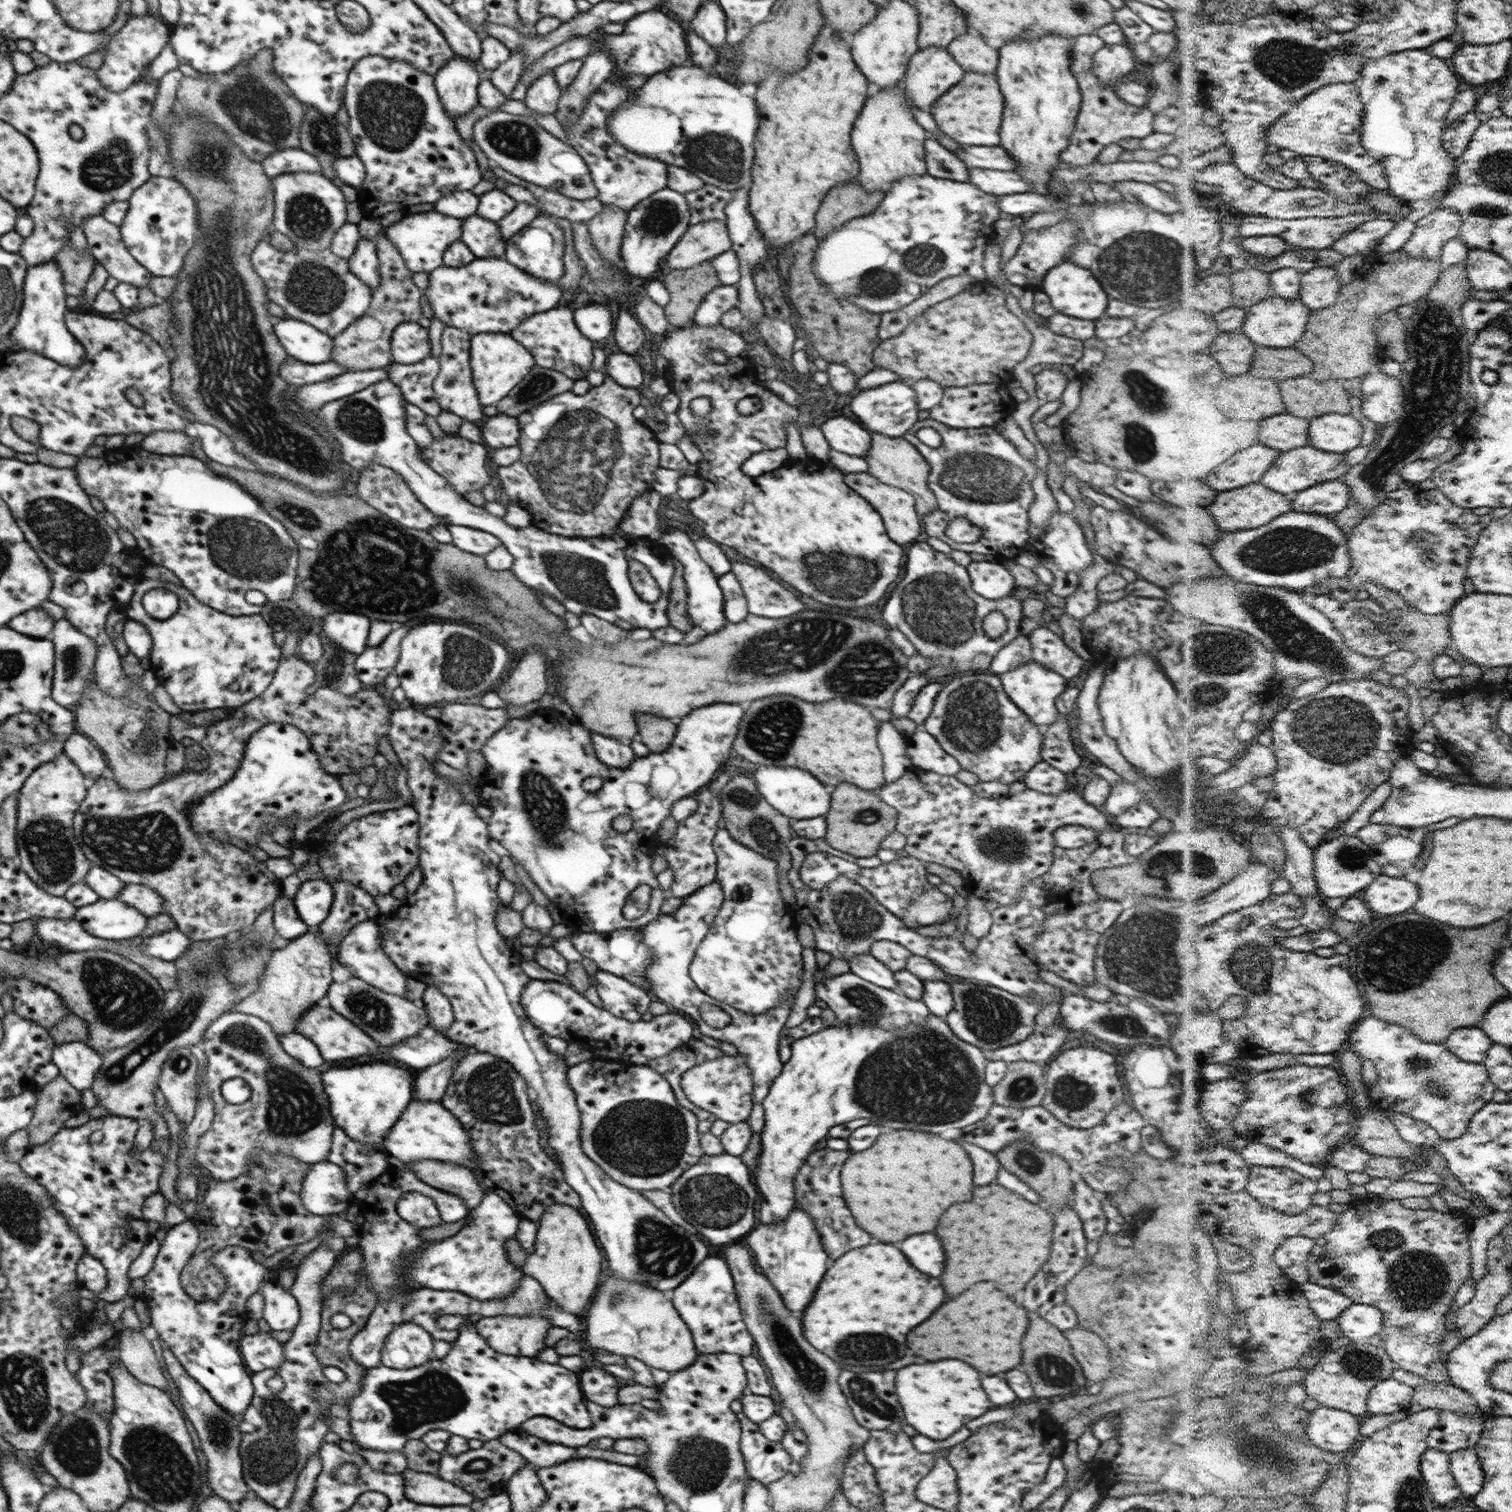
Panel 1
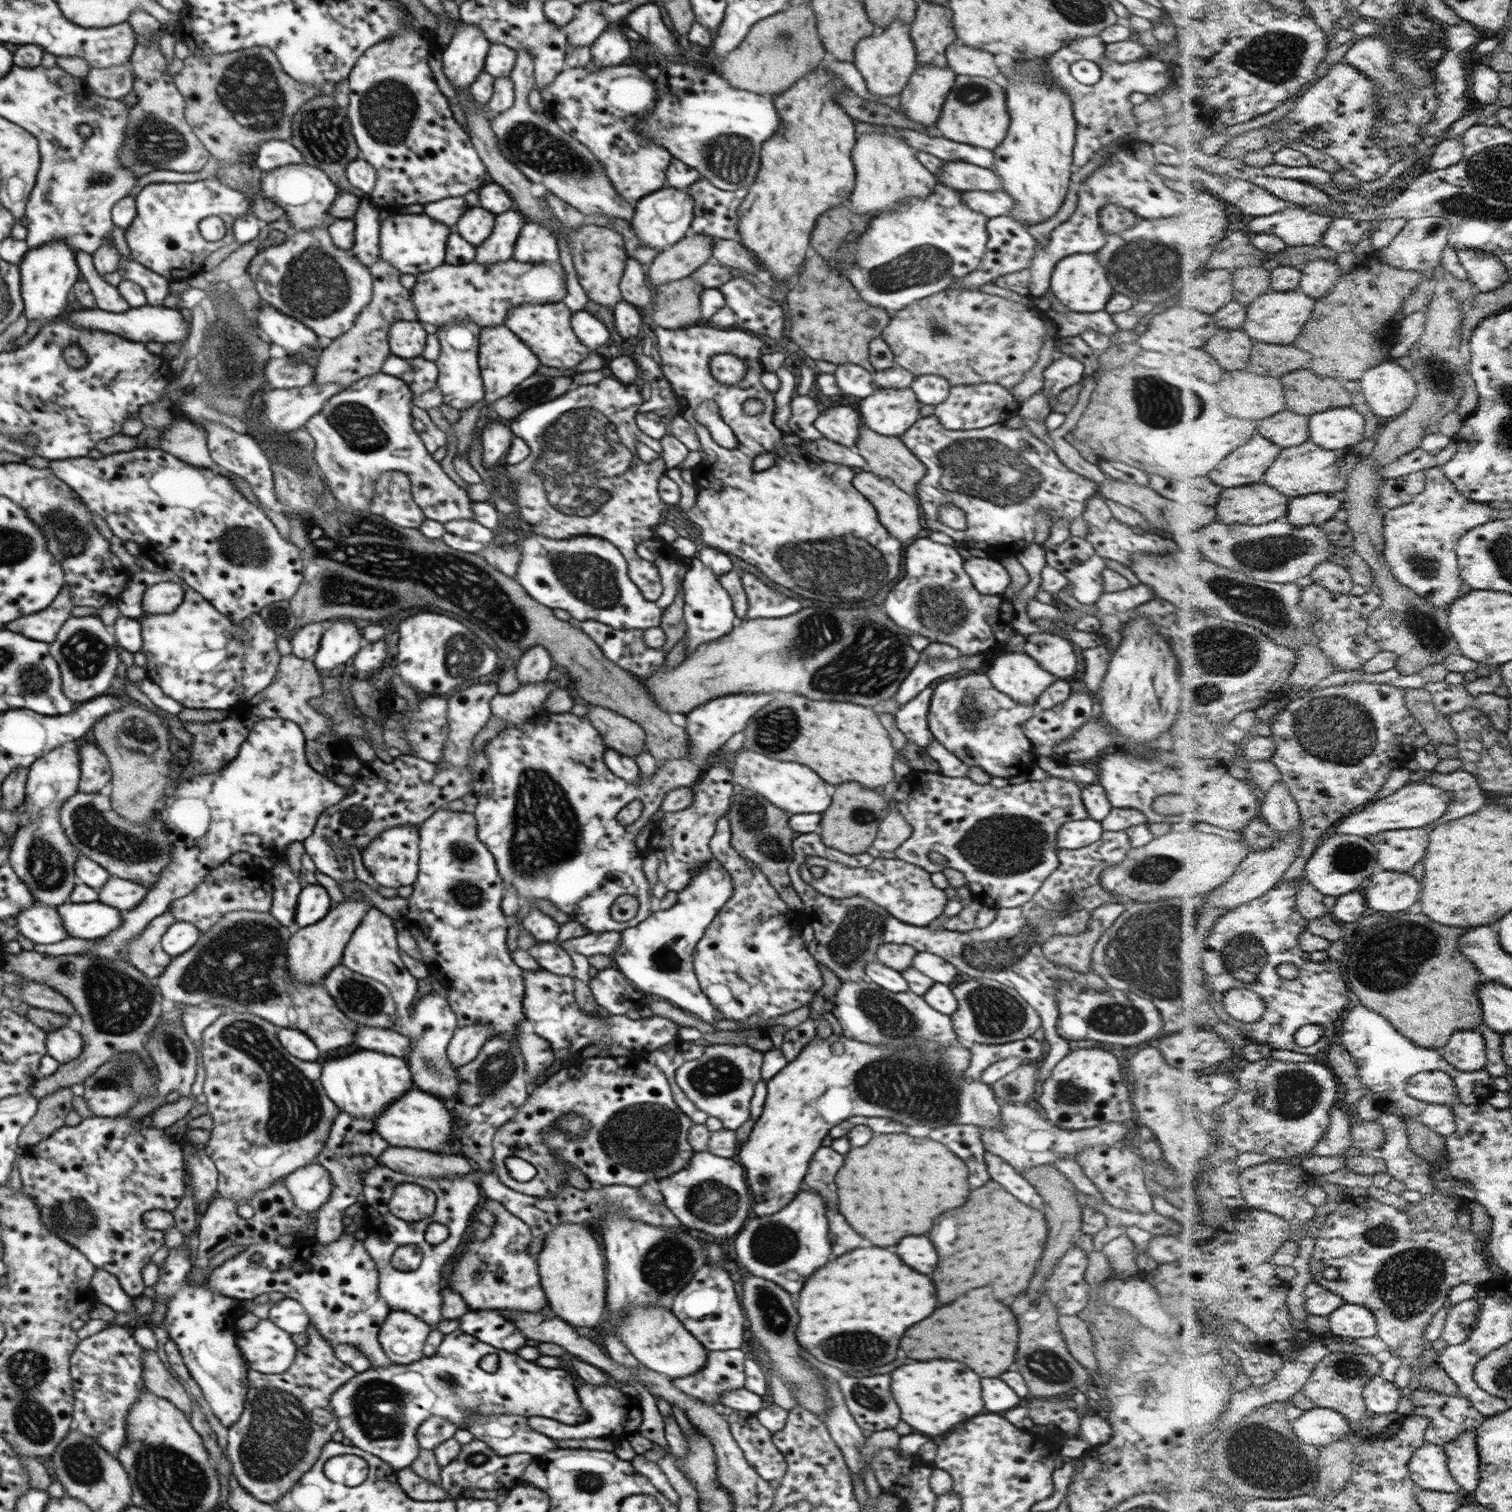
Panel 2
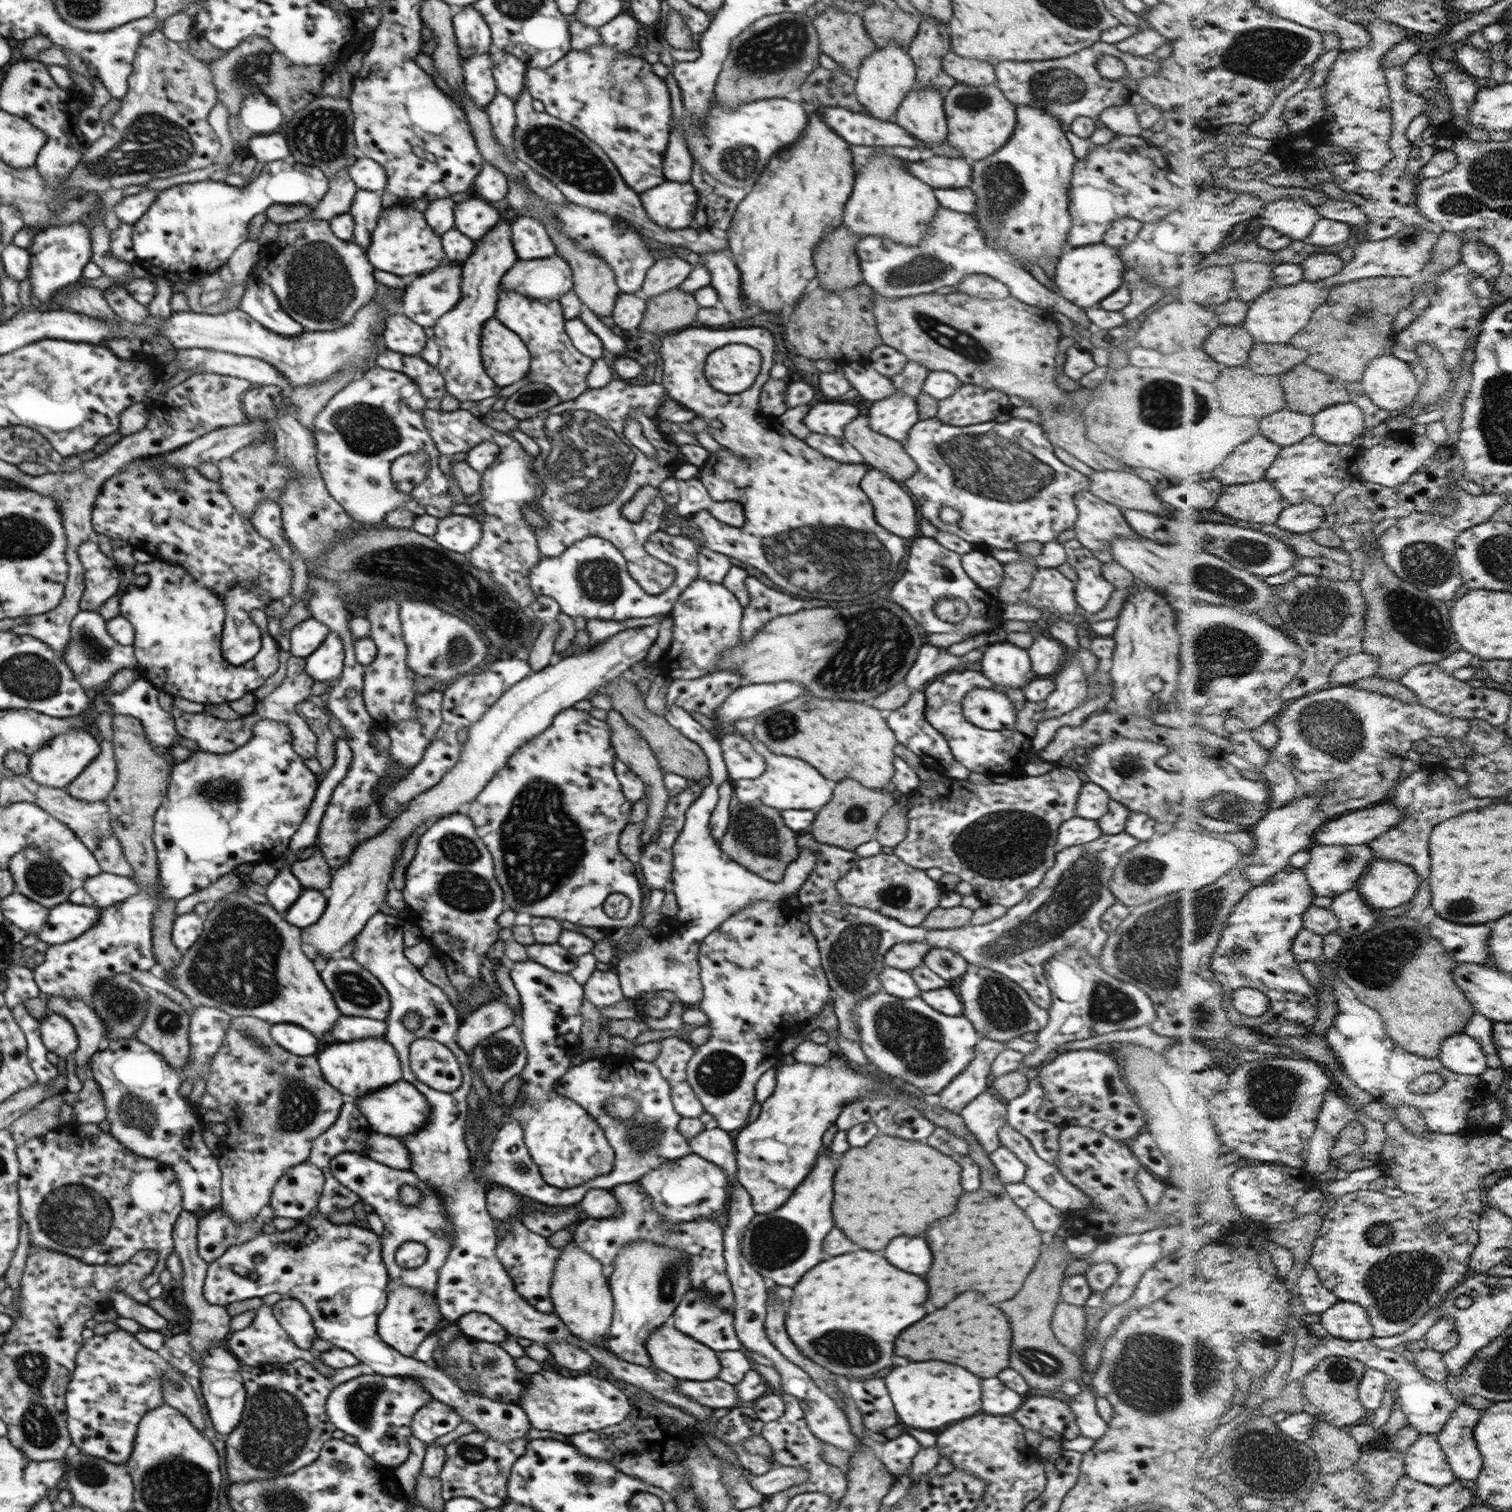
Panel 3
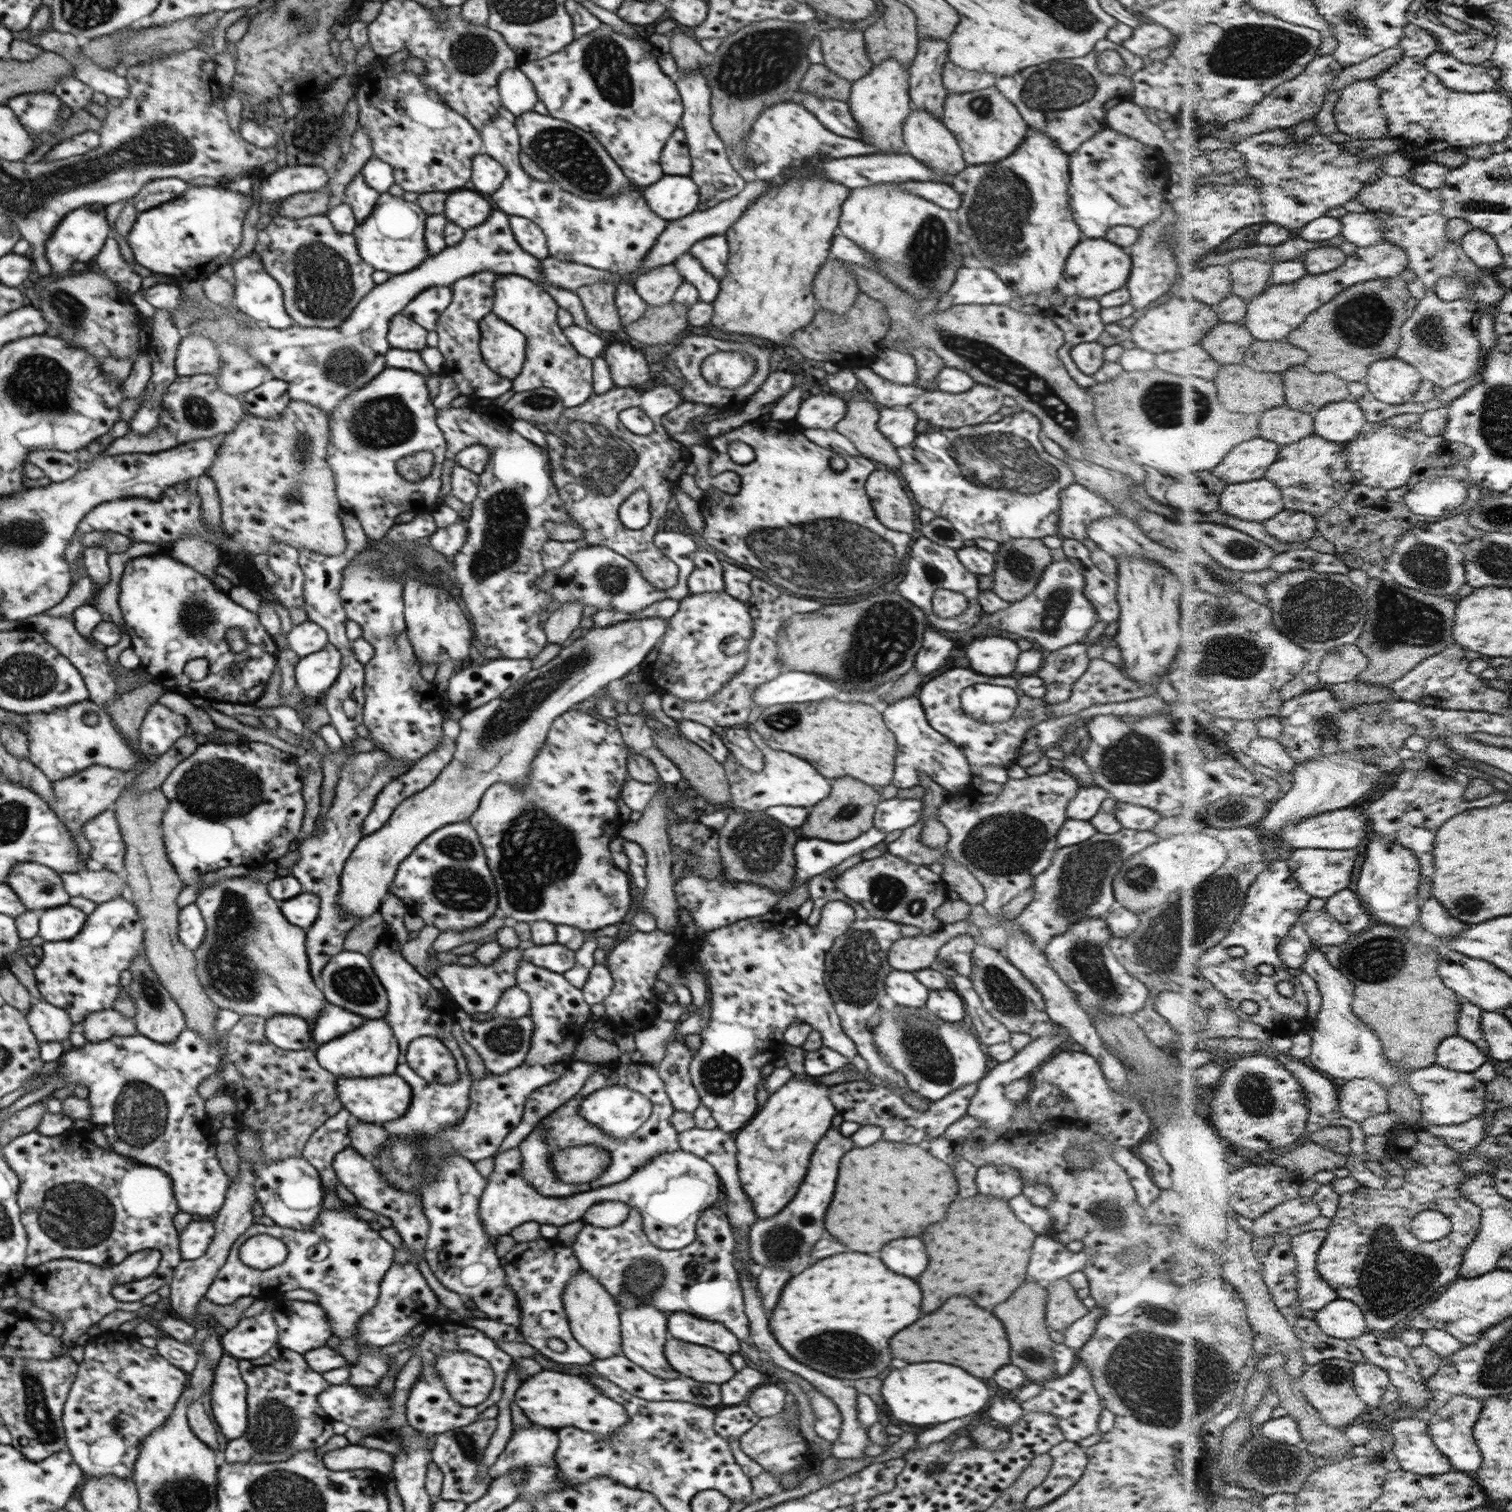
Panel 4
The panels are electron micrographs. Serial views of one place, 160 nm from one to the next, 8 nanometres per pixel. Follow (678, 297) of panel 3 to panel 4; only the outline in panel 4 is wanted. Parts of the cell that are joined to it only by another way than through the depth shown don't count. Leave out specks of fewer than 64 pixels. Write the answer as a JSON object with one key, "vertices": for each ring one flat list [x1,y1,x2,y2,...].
{"vertices":[[672,300,661,306,648,305,635,322,623,325,624,331,633,340,639,338,639,342,651,346,677,343,679,332,688,324,687,311,688,307]]}

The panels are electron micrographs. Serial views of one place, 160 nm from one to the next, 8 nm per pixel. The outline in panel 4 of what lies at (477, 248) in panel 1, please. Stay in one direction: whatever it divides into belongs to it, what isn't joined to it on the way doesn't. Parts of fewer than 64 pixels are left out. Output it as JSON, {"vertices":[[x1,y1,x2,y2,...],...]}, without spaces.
{"vertices":[[470,187,447,192,444,212,448,222,464,231,481,224,492,210,488,197]]}

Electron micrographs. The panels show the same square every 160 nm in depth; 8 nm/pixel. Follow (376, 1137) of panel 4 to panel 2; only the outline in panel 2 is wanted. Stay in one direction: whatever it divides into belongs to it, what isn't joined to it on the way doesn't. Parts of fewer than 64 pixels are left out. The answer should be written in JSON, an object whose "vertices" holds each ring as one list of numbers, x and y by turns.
{"vertices":[[389,1145,379,1154,378,1163,395,1172,421,1178,461,1176,474,1168,471,1162,457,1153,441,1156,426,1150]]}

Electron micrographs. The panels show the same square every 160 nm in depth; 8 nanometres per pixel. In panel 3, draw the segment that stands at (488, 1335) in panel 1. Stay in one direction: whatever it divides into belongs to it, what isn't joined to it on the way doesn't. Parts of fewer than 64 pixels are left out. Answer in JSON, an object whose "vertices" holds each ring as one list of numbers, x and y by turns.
{"vertices":[[468,1312,456,1318,454,1324,460,1328,463,1335,490,1343,499,1344,509,1335,486,1314]]}

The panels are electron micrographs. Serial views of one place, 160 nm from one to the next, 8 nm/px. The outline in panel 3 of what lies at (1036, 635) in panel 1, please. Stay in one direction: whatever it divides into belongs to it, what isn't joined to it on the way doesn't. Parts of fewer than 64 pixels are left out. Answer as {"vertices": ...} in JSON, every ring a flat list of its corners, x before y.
{"vertices":[[1043,633,1033,637,1026,648,1031,670,1037,676,1049,677,1060,671,1066,650,1057,641,1051,640]]}

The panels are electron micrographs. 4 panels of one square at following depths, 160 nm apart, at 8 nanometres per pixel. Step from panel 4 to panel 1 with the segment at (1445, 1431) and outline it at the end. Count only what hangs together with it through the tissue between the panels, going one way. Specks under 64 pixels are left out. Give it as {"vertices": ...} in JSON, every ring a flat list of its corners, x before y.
{"vertices":[[1464,1448,1450,1454,1452,1471,1461,1486,1463,1495,1477,1497,1483,1490,1485,1472,1483,1463,1475,1448]]}

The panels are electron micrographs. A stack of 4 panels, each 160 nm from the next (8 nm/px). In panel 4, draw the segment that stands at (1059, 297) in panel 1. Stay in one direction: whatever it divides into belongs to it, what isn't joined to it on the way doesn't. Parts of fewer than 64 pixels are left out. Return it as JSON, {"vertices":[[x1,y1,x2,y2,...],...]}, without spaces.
{"vertices":[[1101,238,1081,239,1069,252,1064,262,1062,278,1075,288,1081,298,1098,298,1126,283,1130,273,1130,256,1123,253,1122,247]]}

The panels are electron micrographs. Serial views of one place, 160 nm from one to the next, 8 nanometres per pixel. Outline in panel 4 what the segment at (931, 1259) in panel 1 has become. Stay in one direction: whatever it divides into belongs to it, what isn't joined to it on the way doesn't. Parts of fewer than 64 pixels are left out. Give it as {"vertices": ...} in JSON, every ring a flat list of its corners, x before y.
{"vertices":[[899,1238,887,1242,879,1252,881,1262,895,1274,915,1278,925,1270,927,1256,919,1238]]}

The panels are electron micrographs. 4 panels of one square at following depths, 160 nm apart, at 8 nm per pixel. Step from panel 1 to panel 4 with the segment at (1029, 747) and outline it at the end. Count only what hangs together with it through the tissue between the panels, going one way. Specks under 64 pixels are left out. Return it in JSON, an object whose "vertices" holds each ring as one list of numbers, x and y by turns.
{"vertices":[[953,668,943,672,941,676,935,674,928,677,921,685,921,690,917,698,919,699,924,717,928,725,939,734,945,735,955,746,964,749,968,753,969,766,995,766,1009,767,1016,764,1017,752,1025,731,1039,722,1053,718,1048,714,1045,703,1042,698,1033,698,1018,693,1018,703,1010,719,1005,722,979,722,964,714,960,705,960,692,967,686,973,684,993,684,994,686,1004,686,1014,688,1015,680,1012,676,990,677,978,672,973,672,970,668]]}

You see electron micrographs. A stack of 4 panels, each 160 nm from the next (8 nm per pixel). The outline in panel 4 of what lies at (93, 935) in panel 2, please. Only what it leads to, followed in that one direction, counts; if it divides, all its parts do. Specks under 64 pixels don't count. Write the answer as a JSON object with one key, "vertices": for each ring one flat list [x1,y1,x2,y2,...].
{"vertices":[[68,905,42,910,37,935,43,943,69,939,79,933,86,918,83,912]]}

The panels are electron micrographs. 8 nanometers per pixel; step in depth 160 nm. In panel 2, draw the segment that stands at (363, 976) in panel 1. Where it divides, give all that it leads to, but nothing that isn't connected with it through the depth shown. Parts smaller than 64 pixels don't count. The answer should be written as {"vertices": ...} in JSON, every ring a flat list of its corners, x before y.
{"vertices":[[373,907,367,910,345,944,340,964,357,974,361,973,380,982,390,992,396,1008,392,1029,397,1034,410,1038,410,1050,403,1060,408,1066,413,1088,443,1102,453,1099,457,1090,457,1066,450,1066,446,1057,446,1046,457,1029,455,1015,445,996,432,991,421,998,415,996,416,979,400,960,393,920]]}

